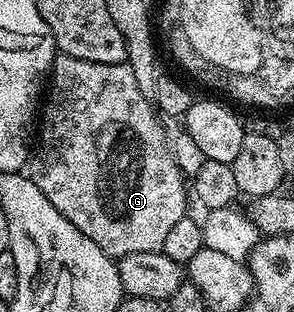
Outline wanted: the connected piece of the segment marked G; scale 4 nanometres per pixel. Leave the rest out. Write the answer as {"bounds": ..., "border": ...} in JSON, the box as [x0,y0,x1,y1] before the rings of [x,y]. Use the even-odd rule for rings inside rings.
{"bounds":[30,55,190,259],"border":[[[63,55],[57,56],[53,61],[50,80],[46,85],[46,100],[42,105],[42,120],[38,125],[40,146],[37,149],[35,146],[34,160],[30,165],[30,176],[38,187],[38,191],[42,191],[42,195],[46,195],[46,199],[50,199],[50,203],[54,203],[54,207],[58,207],[58,211],[62,211],[62,215],[66,215],[66,219],[70,219],[70,223],[74,223],[74,227],[78,227],[78,231],[82,231],[82,235],[86,235],[86,239],[98,243],[98,247],[102,247],[104,254],[113,259],[139,253],[161,252],[166,243],[166,234],[174,227],[174,223],[178,223],[178,219],[182,219],[189,212],[190,191],[186,186],[186,178],[174,163],[166,137],[164,141],[164,129],[156,122],[156,117],[158,118],[158,113],[153,102],[142,95],[142,91],[138,91],[138,79],[134,79],[134,71],[126,63],[118,65],[90,63],[86,59],[74,59]]]}

